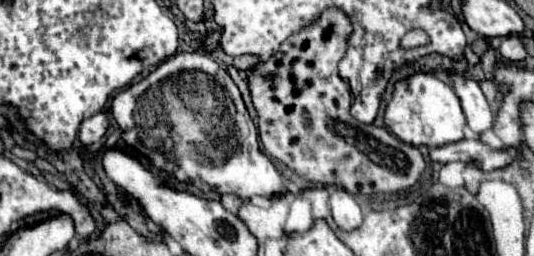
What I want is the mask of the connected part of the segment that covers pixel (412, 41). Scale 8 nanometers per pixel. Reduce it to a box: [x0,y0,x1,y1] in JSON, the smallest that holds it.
[400,29,430,49]

